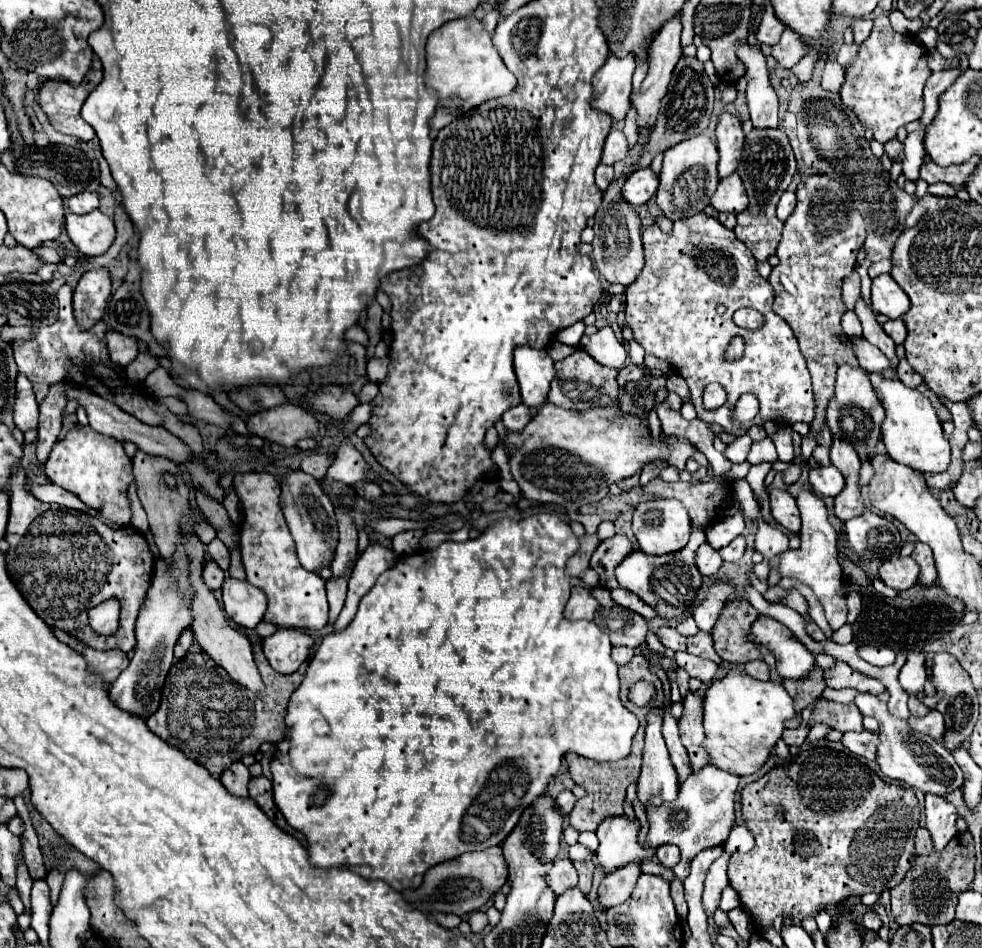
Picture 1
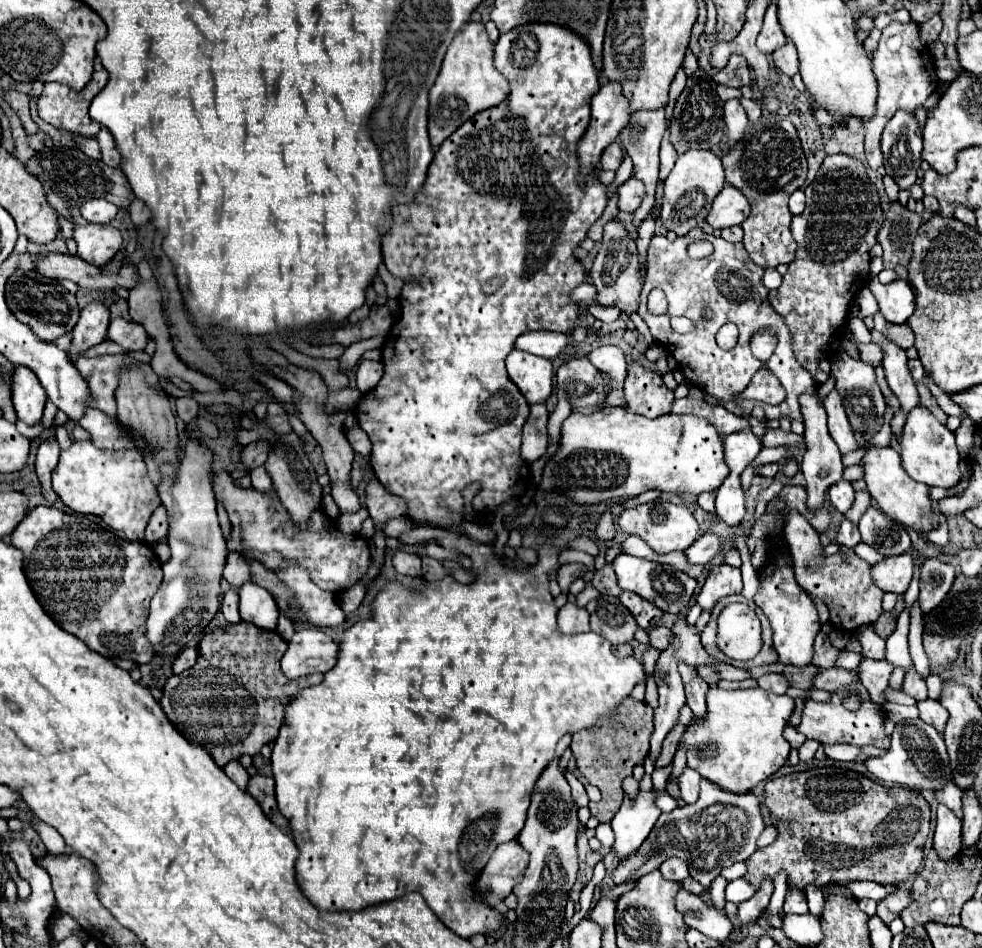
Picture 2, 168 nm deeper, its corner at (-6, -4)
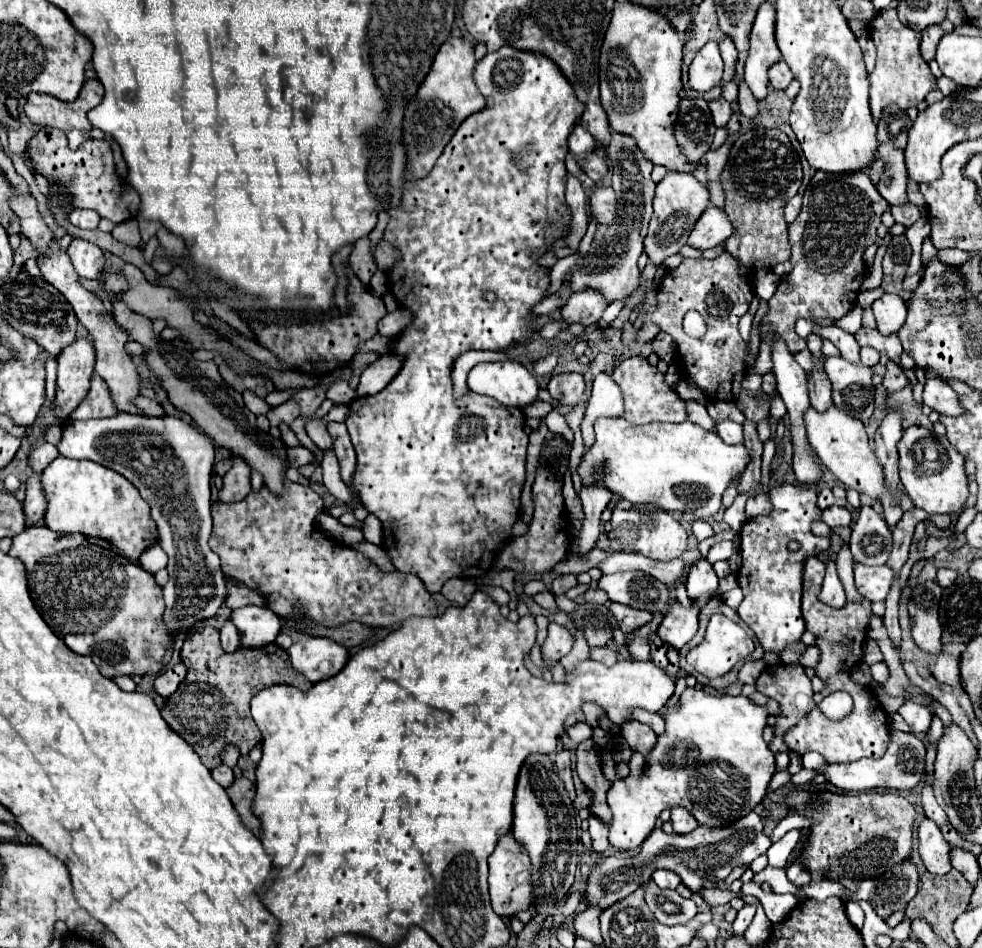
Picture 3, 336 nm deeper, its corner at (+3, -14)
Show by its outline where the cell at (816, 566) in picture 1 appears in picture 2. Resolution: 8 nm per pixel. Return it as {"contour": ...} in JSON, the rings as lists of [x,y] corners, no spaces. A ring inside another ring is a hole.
{"contour":[[[813,389],[813,393],[801,393],[801,415],[803,415],[803,425],[805,425],[805,453],[803,453],[803,461],[801,461],[801,471],[807,479],[807,505],[811,509],[817,509],[823,505],[825,501],[825,493],[831,485],[835,485],[837,481],[841,481],[843,477],[843,465],[841,465],[841,453],[837,449],[837,443],[833,441],[833,437],[829,437],[827,431],[827,413],[823,407],[823,401],[817,393],[817,389]]]}

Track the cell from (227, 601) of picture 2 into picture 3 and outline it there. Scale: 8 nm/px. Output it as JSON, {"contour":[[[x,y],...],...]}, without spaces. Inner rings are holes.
{"contour":[[[226,619],[224,625],[220,627],[220,641],[222,641],[224,651],[236,651],[238,643],[240,643],[238,629],[236,629],[236,625],[230,619]]]}

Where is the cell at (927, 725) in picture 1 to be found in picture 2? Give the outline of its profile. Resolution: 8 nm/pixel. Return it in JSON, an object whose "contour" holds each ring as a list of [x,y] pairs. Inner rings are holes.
{"contour":[[[933,699],[919,701],[919,703],[917,703],[917,709],[919,709],[919,717],[921,717],[925,723],[933,725],[939,733],[943,733],[945,723],[947,723],[947,719],[949,719],[949,713],[947,713],[947,709],[945,709],[939,701],[933,701]]]}

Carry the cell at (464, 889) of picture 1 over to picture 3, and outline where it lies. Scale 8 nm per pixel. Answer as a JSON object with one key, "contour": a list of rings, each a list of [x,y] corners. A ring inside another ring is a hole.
{"contour":[[[510,833],[500,839],[494,853],[488,857],[488,865],[490,865],[490,877],[488,877],[490,903],[494,913],[498,913],[500,917],[512,917],[518,911],[528,909],[528,903],[532,903],[532,883],[528,879],[530,859],[526,851],[520,851],[520,845],[516,845],[516,839],[512,839]]]}

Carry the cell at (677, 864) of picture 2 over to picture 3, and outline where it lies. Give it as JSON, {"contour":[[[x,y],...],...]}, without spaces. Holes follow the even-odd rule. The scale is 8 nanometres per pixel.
{"contour":[[[658,869],[654,871],[652,875],[652,881],[658,885],[658,887],[666,887],[666,889],[676,889],[680,885],[680,877],[672,871],[666,871],[666,869]]]}

